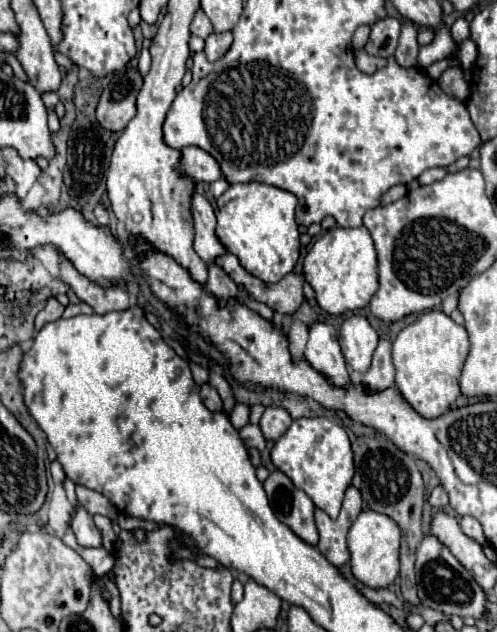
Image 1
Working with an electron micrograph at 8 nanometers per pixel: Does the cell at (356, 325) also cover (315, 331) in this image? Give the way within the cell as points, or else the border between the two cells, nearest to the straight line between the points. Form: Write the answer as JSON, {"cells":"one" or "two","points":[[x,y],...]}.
{"cells":"two","points":[[337,326],[341,352],[348,369],[350,369],[353,375]]}

